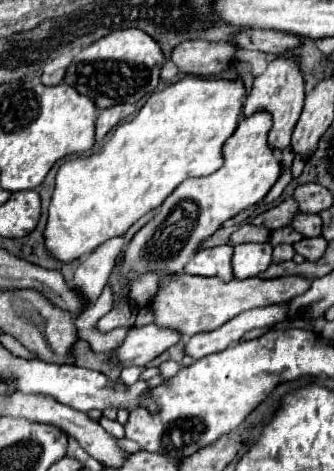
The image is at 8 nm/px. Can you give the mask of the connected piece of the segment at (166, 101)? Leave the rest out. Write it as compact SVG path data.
M186 76L182 80L178 80L176 84L170 84L166 86L164 90L160 92L154 92L148 102L142 106L142 110L128 122L122 122L114 134L108 138L108 142L94 154L90 154L88 158L86 156L76 156L76 158L70 158L68 162L64 162L60 168L58 168L58 174L56 174L56 188L54 188L54 194L52 194L52 202L50 202L50 208L48 208L48 222L46 222L46 228L44 228L44 246L46 250L50 252L52 258L56 258L58 262L74 262L78 258L82 258L84 254L90 254L92 250L96 250L100 244L104 244L106 240L114 238L114 236L124 236L128 232L128 228L140 220L144 214L148 214L150 210L158 208L176 188L178 184L182 184L186 178L202 178L202 176L210 176L212 172L216 172L220 166L222 166L222 146L224 142L234 134L236 130L236 122L238 122L238 114L242 110L242 98L244 98L244 86L240 80L222 80L222 78L198 78L198 76Z

